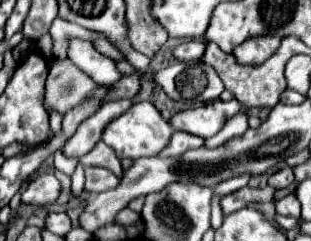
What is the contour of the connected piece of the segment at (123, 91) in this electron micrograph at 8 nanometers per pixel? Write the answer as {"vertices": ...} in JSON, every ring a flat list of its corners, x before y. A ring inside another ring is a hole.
{"vertices":[[140,72,130,74,130,76,122,76,122,80,118,80,112,88,112,92,108,94,108,100,120,100,120,98,134,98,140,90]]}

